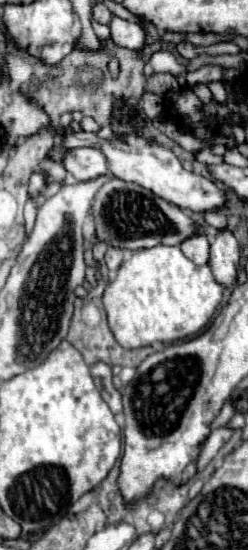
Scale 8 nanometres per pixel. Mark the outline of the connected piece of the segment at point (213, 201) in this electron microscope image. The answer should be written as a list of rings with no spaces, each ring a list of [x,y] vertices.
[[[68,130],[64,138],[64,148],[76,148],[76,146],[96,146],[104,150],[108,162],[110,162],[110,172],[116,178],[122,178],[126,182],[136,182],[142,188],[152,190],[156,196],[164,198],[166,202],[190,210],[194,214],[204,214],[212,210],[220,210],[226,206],[228,196],[226,192],[212,180],[194,172],[188,172],[182,168],[174,152],[156,146],[156,144],[146,144],[144,140],[138,138],[138,142],[118,142],[118,140],[100,140],[94,132],[72,132]]]

